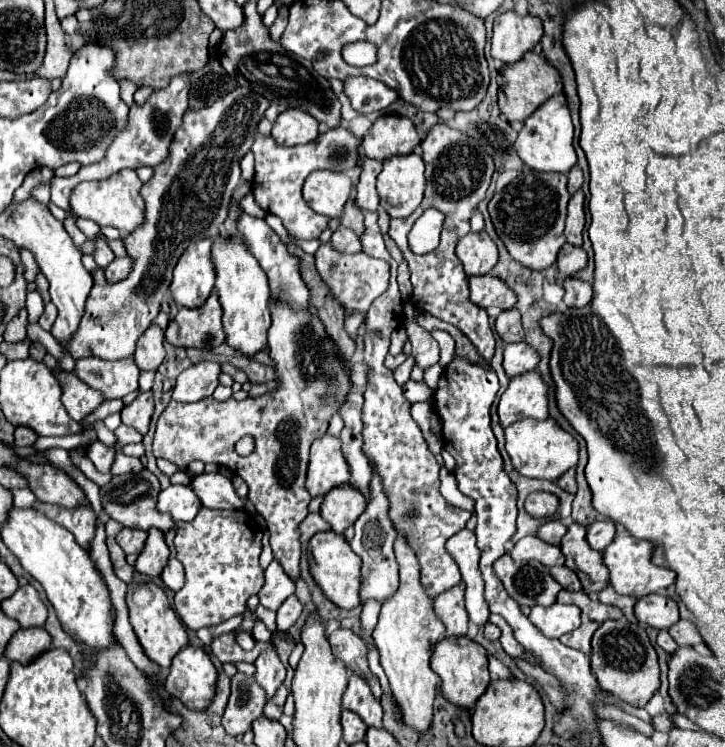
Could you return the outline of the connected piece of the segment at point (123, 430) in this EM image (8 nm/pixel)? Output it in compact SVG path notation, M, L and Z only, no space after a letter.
M119 425L119 427L115 429L115 435L117 435L119 445L125 445L125 443L139 443L139 441L143 439L141 433L139 433L137 429L129 427L129 425Z

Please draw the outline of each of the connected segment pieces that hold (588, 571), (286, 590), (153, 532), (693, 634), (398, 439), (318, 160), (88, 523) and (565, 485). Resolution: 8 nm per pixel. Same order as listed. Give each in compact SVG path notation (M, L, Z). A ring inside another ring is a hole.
M571 523L567 533L561 539L561 551L565 555L565 565L573 569L581 583L583 591L595 597L603 587L607 587L607 567L603 565L603 553L591 549L587 543L587 527L581 523Z
M273 559L265 571L265 583L259 591L259 603L271 611L277 611L281 607L281 603L287 597L291 597L293 593L295 593L295 583L283 571L281 563L277 559Z
M149 529L147 531L147 541L145 541L145 547L143 551L139 553L139 559L137 559L137 565L135 569L143 575L149 575L149 577L155 577L161 573L163 565L167 563L169 559L169 547L165 543L165 535L159 531L159 529Z
M677 621L673 627L669 627L669 635L679 643L679 645L689 645L695 647L699 645L703 639L699 635L699 631L695 629L695 625L691 621Z
M353 197L353 205L365 215L365 233L361 237L363 251L375 259L383 259L391 265L391 281L389 289L379 295L369 311L367 311L367 335L365 335L365 365L369 367L367 373L367 389L365 389L365 405L363 405L363 453L367 455L369 463L375 465L381 481L383 491L389 499L389 519L395 527L395 531L403 533L409 547L413 549L419 567L421 567L421 583L425 593L433 599L439 593L445 593L447 589L461 583L459 567L451 557L447 557L445 541L461 531L465 523L469 521L471 513L451 507L439 493L439 463L435 461L435 455L427 449L427 443L423 439L423 433L415 419L409 413L411 403L403 397L401 387L395 383L393 373L383 365L385 355L389 353L389 337L391 333L401 325L403 321L403 309L401 309L401 293L397 287L397 263L385 249L379 225L377 225L377 213L371 213L367 209L361 209L357 205L357 199ZM371 329L379 329L381 337L371 337Z
M343 127L331 129L325 135L319 135L315 141L307 145L295 145L295 147L279 147L271 137L263 137L257 133L253 153L255 153L255 177L253 177L253 197L255 203L267 211L277 215L285 229L297 237L297 239L317 239L329 225L329 217L315 213L305 205L305 199L301 197L303 181L309 173L317 169L335 169L335 171L347 171L357 165L357 147L361 145L361 139L347 133Z
M37 503L35 509L43 511L55 523L59 523L67 531L71 531L75 535L75 541L85 551L89 551L91 539L95 537L95 529L97 529L97 525L95 525L97 517L95 517L95 513L91 509L63 509L63 507L45 505L45 503Z
M569 469L563 477L559 477L559 487L569 491L569 493L577 493L577 481L575 481L575 469Z

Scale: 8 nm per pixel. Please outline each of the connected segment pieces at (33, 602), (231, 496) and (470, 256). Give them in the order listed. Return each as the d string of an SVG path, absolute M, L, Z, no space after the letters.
M23 585L15 595L1 601L1 611L19 621L21 627L43 627L47 619L47 607L39 599L39 593L33 585Z
M203 473L191 481L193 493L199 497L203 507L209 509L241 509L245 501L241 501L231 485L231 479L221 473Z
M485 231L467 233L457 243L457 257L461 259L465 273L471 275L485 275L493 269L497 261L497 247Z

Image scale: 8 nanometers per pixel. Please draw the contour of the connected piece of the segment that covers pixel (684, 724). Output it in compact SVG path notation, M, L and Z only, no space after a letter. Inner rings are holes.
M669 713L669 717L671 717L671 721L675 723L675 727L689 729L692 731L700 731L700 728L695 725L695 723L687 719L685 715L681 715L681 713Z

